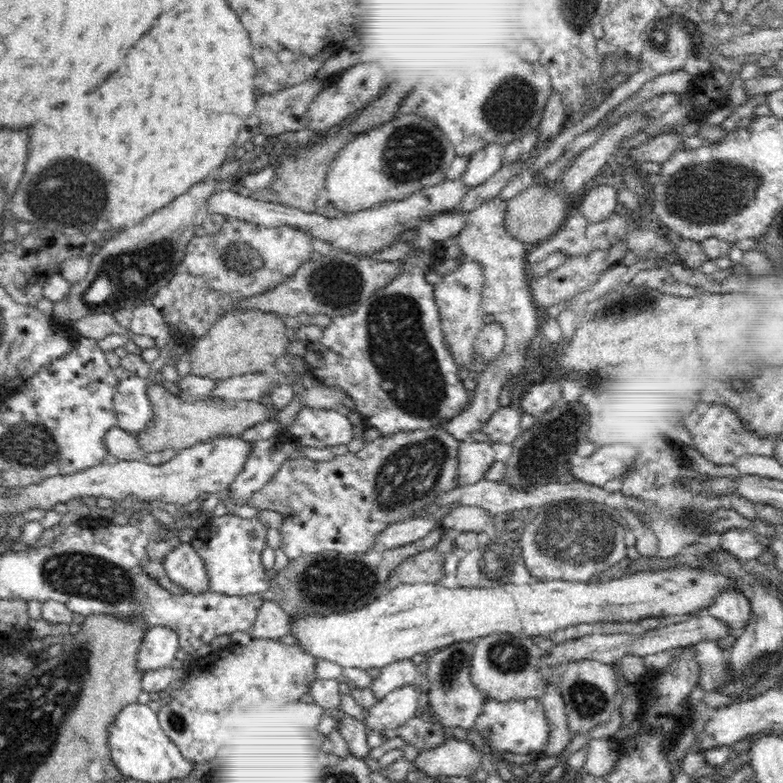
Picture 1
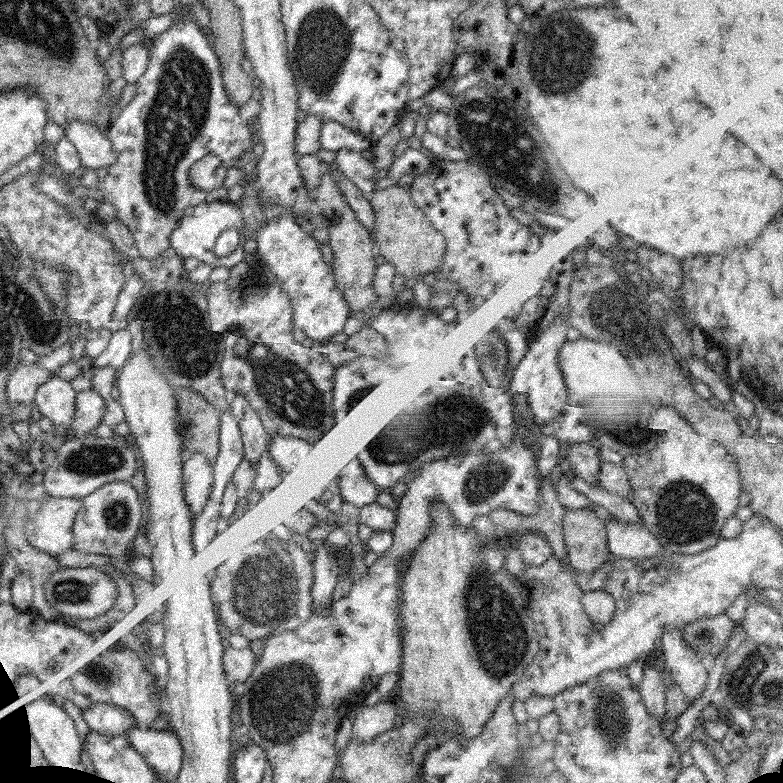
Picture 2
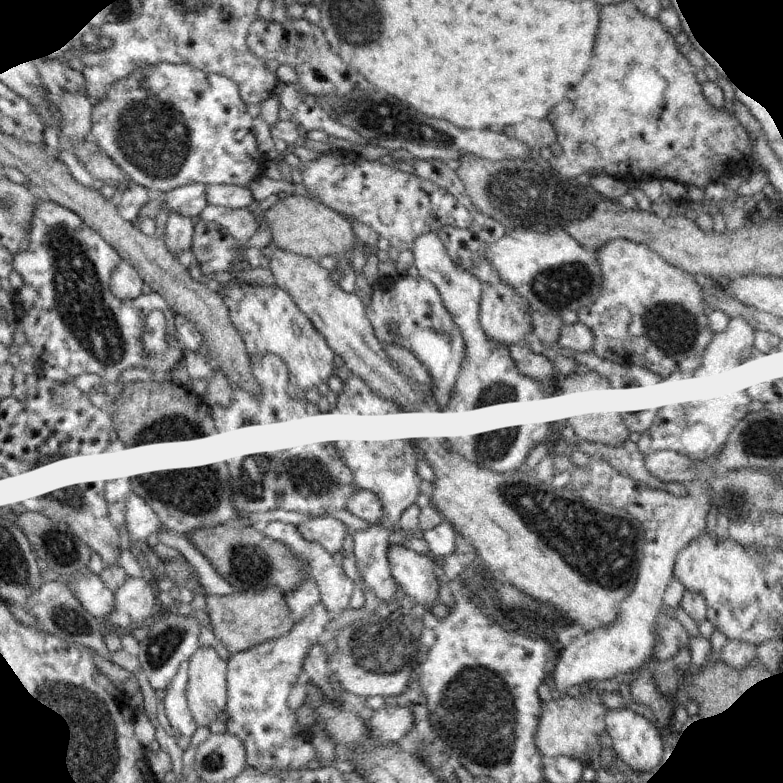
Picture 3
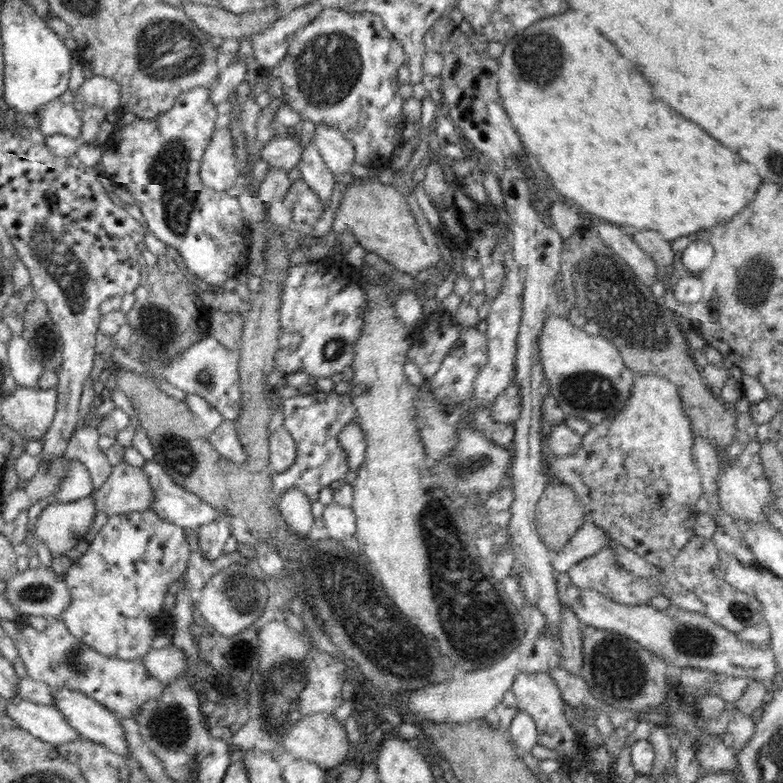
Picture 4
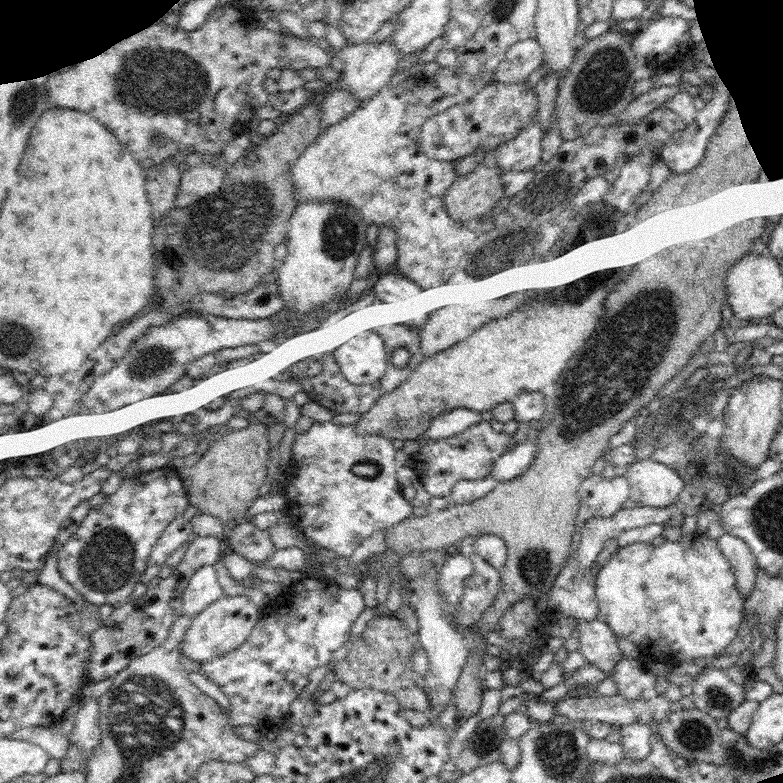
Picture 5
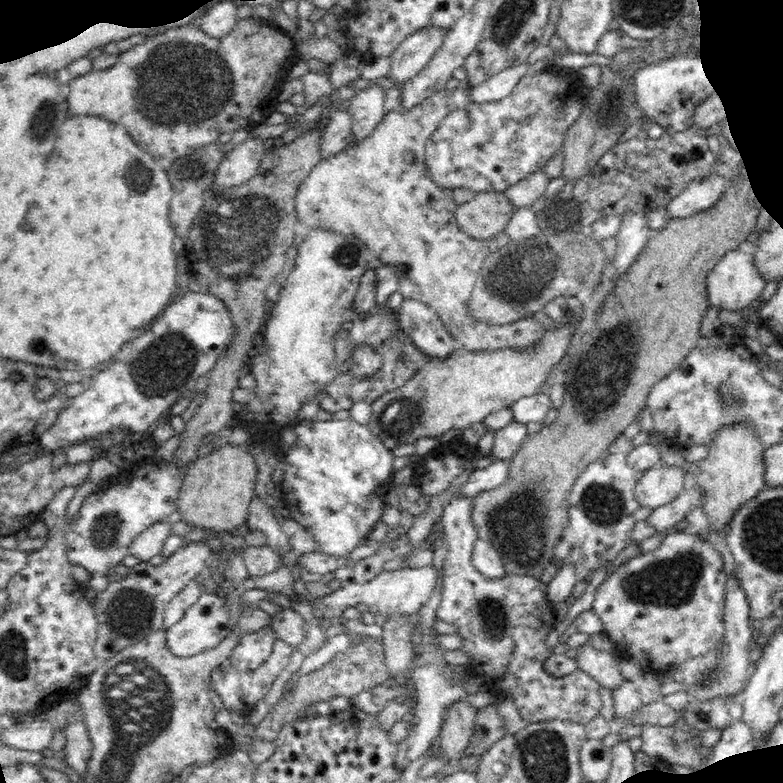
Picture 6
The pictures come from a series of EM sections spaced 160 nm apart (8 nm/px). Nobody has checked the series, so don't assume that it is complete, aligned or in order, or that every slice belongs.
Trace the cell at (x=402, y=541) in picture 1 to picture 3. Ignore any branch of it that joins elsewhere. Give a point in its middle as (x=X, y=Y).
(x=336, y=590)

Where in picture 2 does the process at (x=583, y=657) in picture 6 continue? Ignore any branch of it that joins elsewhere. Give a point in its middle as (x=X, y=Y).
(x=198, y=472)

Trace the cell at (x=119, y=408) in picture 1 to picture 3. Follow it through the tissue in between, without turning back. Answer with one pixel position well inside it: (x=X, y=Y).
(x=188, y=200)

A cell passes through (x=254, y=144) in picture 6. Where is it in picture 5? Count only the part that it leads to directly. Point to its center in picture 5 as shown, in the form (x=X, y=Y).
(x=199, y=180)

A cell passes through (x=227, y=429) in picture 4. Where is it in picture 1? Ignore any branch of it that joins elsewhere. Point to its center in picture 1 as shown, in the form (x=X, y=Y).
(x=476, y=456)

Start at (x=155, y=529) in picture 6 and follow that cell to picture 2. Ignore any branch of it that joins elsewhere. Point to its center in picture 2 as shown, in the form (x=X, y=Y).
(x=363, y=172)

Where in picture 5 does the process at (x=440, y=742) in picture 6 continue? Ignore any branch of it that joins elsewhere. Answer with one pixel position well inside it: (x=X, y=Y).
(x=655, y=321)

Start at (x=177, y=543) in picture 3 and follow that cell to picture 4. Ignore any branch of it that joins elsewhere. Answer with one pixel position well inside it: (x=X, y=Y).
(x=172, y=504)

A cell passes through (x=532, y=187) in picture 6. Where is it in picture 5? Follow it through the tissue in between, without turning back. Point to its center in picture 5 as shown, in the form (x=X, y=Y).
(x=523, y=152)

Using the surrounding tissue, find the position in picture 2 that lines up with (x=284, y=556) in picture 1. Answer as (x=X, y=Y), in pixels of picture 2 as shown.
(x=210, y=281)

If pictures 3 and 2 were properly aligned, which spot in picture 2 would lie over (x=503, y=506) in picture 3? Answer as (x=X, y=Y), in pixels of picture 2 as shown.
(x=445, y=545)

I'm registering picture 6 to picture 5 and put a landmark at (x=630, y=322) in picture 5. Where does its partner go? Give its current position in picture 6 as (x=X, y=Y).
(x=625, y=316)

